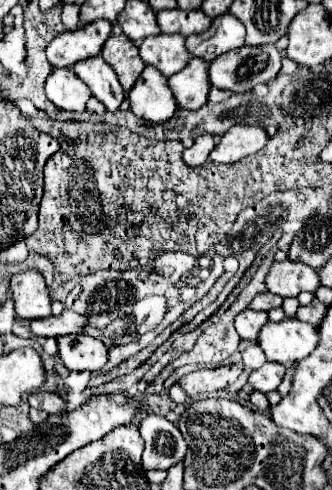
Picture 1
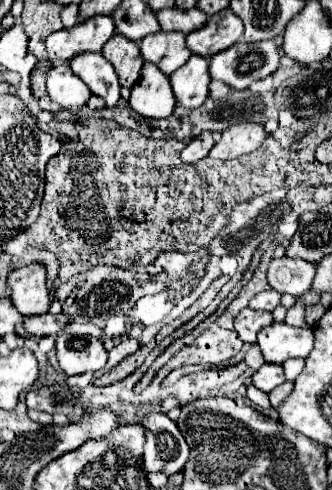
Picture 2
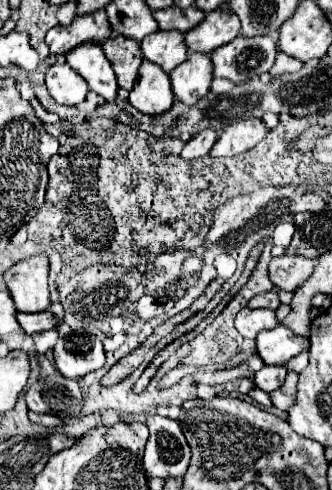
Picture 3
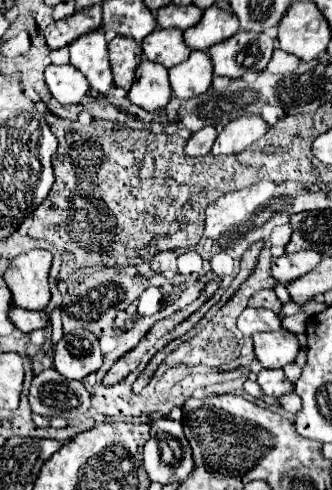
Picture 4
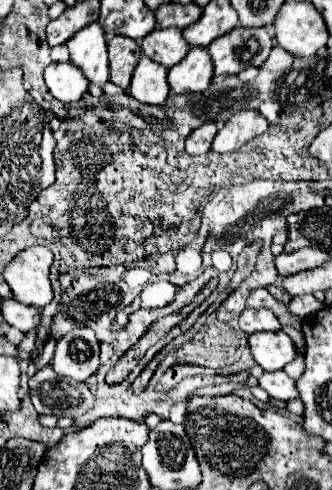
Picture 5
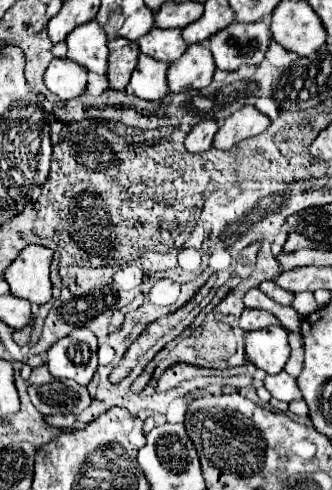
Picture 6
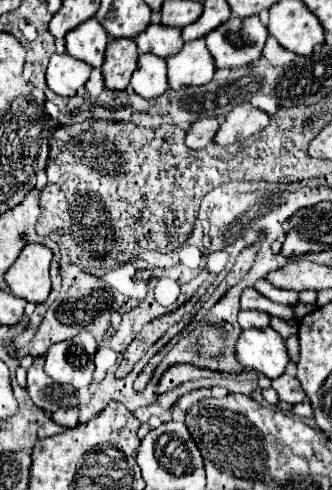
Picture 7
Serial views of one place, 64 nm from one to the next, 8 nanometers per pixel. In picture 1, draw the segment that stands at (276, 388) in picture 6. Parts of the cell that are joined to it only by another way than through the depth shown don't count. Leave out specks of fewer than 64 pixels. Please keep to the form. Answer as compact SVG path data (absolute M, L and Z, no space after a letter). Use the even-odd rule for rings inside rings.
M266 362L262 368L254 370L250 374L250 384L254 390L260 390L260 392L270 392L270 390L276 390L284 378L284 364L276 364L276 362Z

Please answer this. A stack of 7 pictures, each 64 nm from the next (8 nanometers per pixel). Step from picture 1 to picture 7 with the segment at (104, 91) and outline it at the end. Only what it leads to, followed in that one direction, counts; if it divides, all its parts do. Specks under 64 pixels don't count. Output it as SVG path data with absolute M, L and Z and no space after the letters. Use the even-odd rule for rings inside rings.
M96 18L86 20L84 24L78 24L66 36L68 54L78 58L78 60L84 60L92 68L102 66L106 42L108 42L108 34L104 32L102 24Z

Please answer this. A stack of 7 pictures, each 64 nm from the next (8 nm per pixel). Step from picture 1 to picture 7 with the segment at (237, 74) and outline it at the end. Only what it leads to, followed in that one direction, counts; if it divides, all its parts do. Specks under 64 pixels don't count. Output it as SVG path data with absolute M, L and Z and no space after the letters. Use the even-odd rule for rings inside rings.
M232 16L224 24L220 24L220 28L212 30L206 36L206 46L214 56L216 68L236 68L236 66L246 66L252 60L260 58L266 38L268 38L268 28L260 20L260 16L248 16L248 20L240 20L238 16Z

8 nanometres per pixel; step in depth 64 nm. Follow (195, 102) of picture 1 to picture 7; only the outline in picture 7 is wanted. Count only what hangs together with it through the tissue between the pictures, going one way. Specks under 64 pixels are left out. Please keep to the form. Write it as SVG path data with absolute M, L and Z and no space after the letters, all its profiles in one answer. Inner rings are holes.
M204 38L186 42L184 48L168 60L168 84L172 90L182 86L202 86L214 76L214 58L206 48Z

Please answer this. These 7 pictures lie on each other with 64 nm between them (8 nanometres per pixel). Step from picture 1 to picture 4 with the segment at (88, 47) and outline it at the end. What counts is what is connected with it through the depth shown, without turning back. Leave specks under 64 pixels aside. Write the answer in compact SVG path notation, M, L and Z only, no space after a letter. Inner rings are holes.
M94 4L92 8L74 12L72 16L50 24L46 28L44 36L46 36L48 46L54 50L54 48L68 46L72 40L76 40L78 36L82 36L90 30L100 28L100 22L102 22L102 8L100 8L100 4L98 6Z

